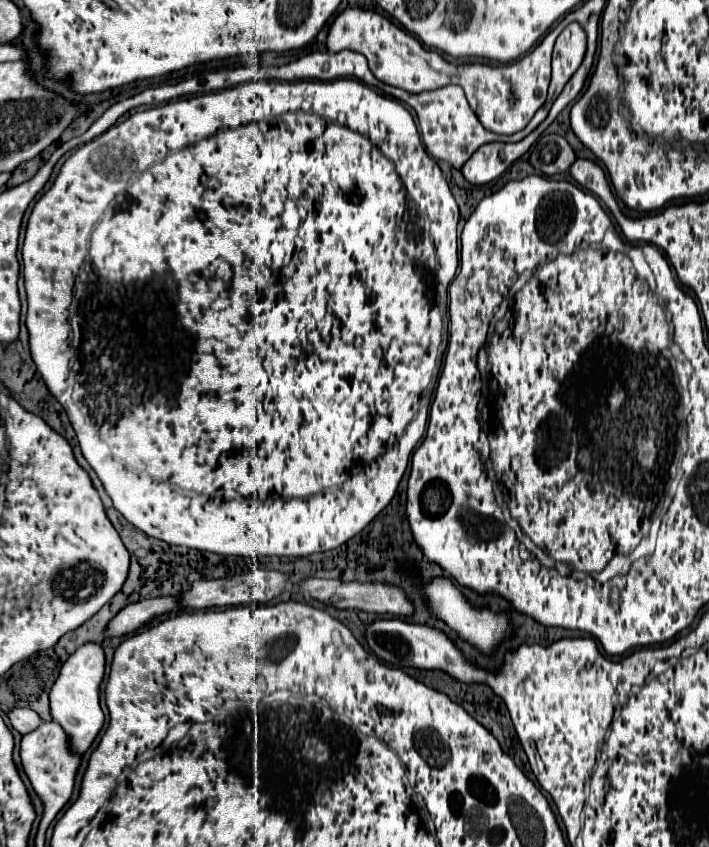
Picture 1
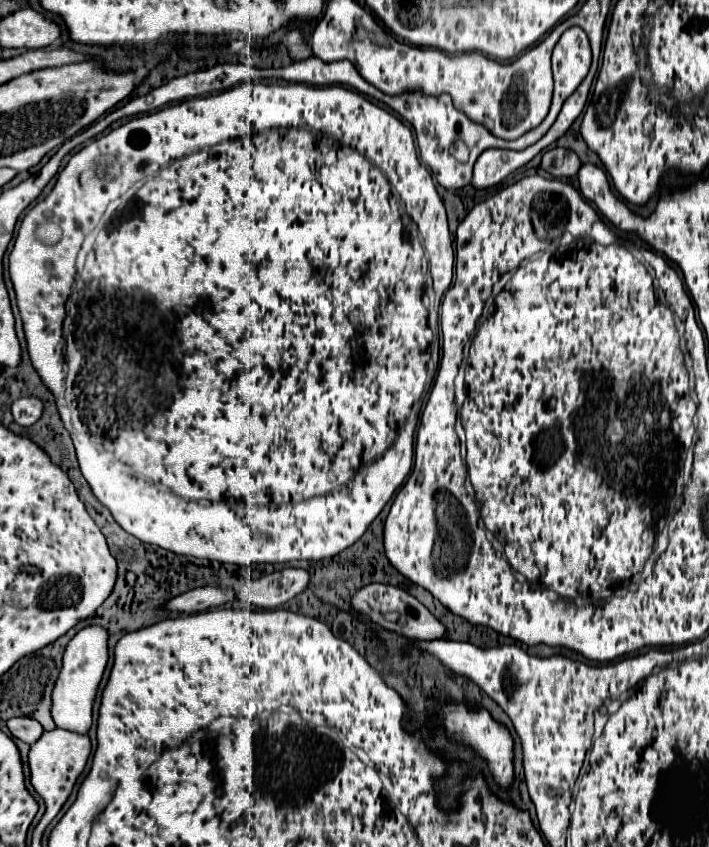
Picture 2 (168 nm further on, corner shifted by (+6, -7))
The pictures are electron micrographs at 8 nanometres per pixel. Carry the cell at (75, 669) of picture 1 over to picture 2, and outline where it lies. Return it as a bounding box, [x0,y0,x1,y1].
[51,626,107,734]

